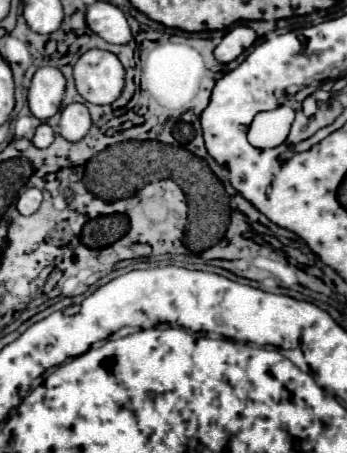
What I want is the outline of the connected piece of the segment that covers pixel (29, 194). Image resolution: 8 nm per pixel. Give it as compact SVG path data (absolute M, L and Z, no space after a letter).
M26 188L18 198L18 212L24 216L34 214L42 204L42 192L38 188Z

